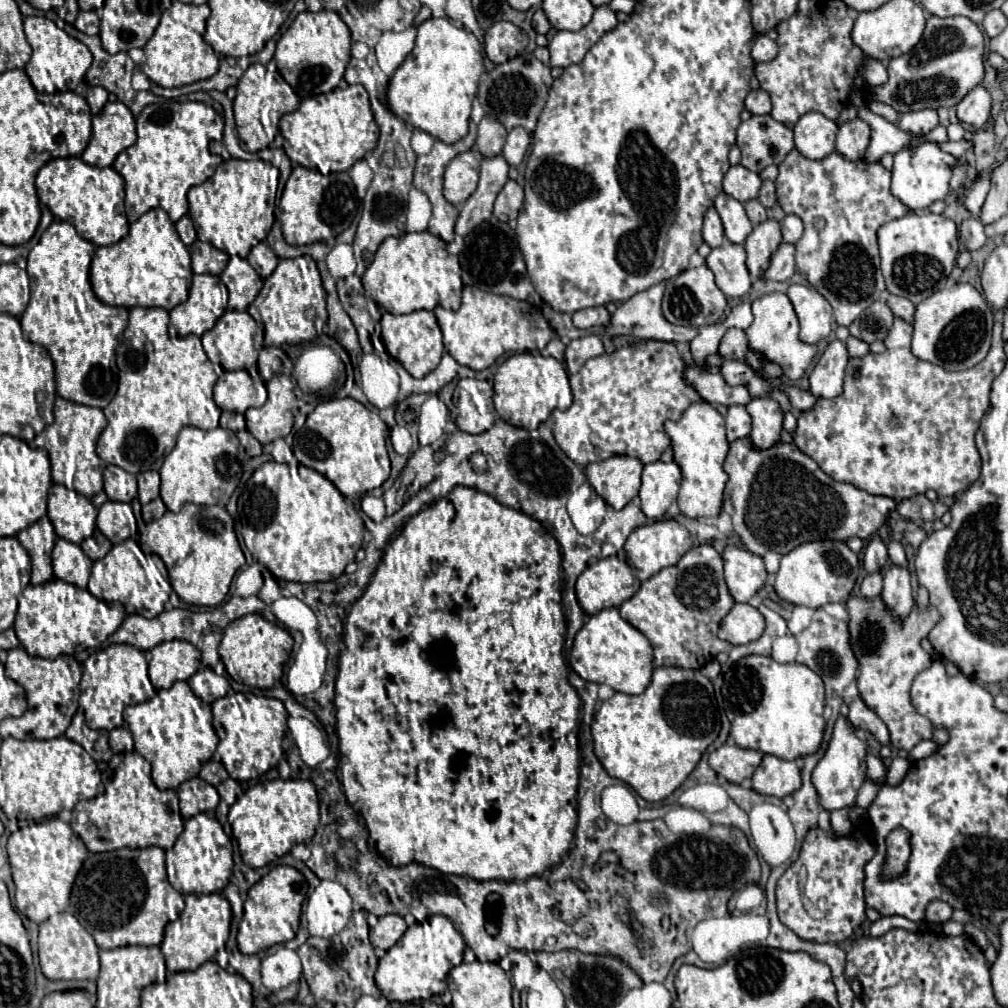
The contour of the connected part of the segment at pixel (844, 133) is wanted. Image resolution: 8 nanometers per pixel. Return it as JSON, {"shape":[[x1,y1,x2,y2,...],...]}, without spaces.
{"shape":[[853,119,839,125,835,141,835,151,839,155,843,155,849,161,859,161,863,159,867,147,869,147,869,125,865,121]]}

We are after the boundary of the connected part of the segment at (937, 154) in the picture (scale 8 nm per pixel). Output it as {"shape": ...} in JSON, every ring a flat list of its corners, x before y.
{"shape":[[921,143,919,147,903,149,895,153,891,193,911,211,925,211,931,203,935,203,937,199,945,199,951,193,949,179,953,165,957,165,957,159,949,153,943,153,935,143]]}

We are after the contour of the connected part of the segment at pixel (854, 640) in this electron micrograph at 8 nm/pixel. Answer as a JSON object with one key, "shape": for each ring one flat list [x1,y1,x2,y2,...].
{"shape":[[853,595,845,601,849,613,849,635,851,649,859,661,857,689,863,703,875,711,891,733,891,745,897,749,911,751,919,741,933,737,933,725,927,717,919,715,909,701,909,689,917,673,931,667,933,657,921,647,921,639,939,623,941,615,933,605,919,609,917,605,905,619,897,619,891,609,883,603,881,595,867,599,863,595]]}

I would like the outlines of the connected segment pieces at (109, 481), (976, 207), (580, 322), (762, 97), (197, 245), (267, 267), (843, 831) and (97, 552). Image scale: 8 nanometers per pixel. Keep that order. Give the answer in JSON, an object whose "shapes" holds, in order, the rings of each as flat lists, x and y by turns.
{"shapes":[[[107,465,103,471,103,479,105,479,105,493,111,501,131,503,131,499,137,495,135,475,127,473,117,465]],[[989,171,989,175,985,179,977,179,973,183,971,189,969,189,969,195,965,197,965,205,973,215,977,215,981,211,981,205,983,205,985,197,987,197,987,191,989,191,989,179,991,179,991,171]],[[589,307,573,313,573,325,577,329,589,329,595,325,609,325,611,315,605,307]],[[763,89,751,91,745,99,745,109,751,111,753,115,767,115,771,111,771,99]],[[195,241,191,247,189,247,189,253,191,253,191,267,193,267,193,273,207,273,207,261,211,257,211,245,209,243,203,243,203,241]],[[261,241,261,243,257,243,257,245,249,251,247,261,249,261,251,267,265,279,265,277,269,277,269,275,273,273,273,269,277,267,279,257,273,253,273,249,271,249,265,241]],[[833,811,831,813,831,829,835,837,849,837,853,833,853,825,847,819,847,811]],[[95,531,89,539,85,539,81,543,81,549,87,553,89,559,97,561,97,559,103,559,103,555,107,555,107,551,111,551,111,541,101,533,101,531]]]}

